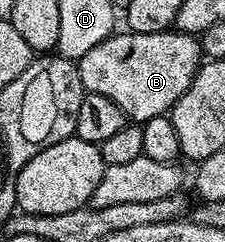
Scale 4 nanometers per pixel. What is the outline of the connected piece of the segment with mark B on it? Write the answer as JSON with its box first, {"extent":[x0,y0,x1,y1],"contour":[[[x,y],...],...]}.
{"extent":[76,29,203,125],"contour":[[[170,29],[159,33],[114,33],[83,58],[76,60],[82,88],[110,98],[126,120],[142,125],[149,119],[172,112],[175,101],[187,93],[203,56],[198,36]]]}

